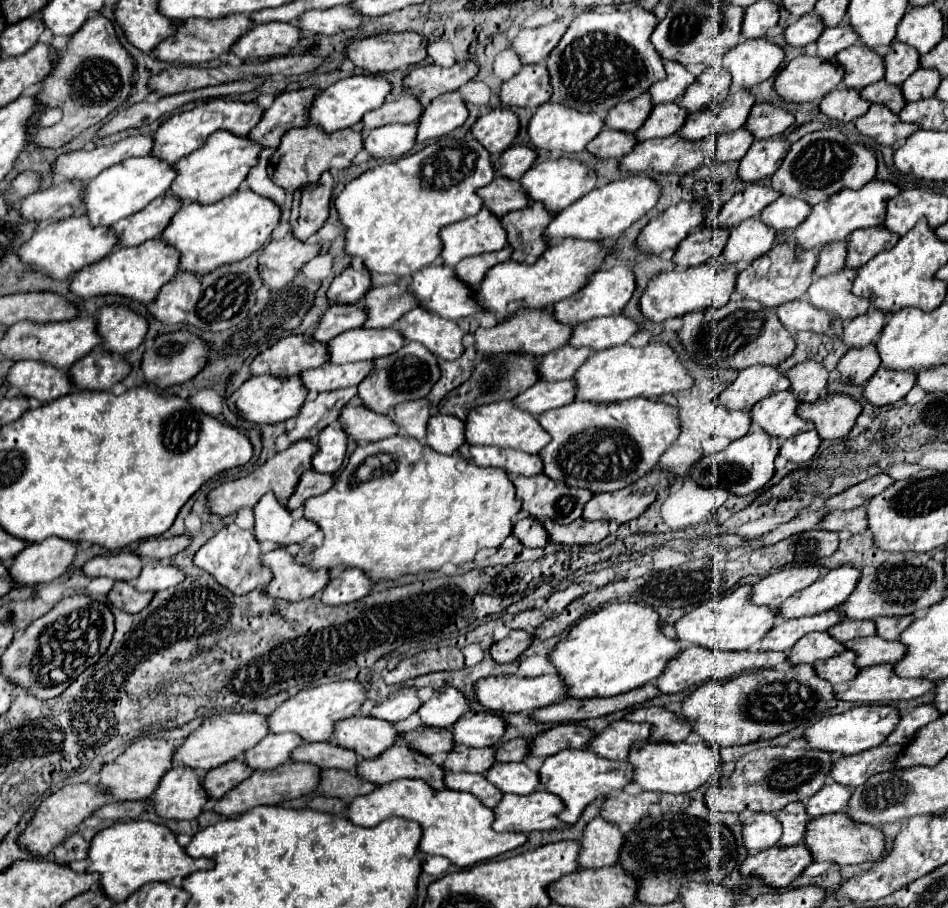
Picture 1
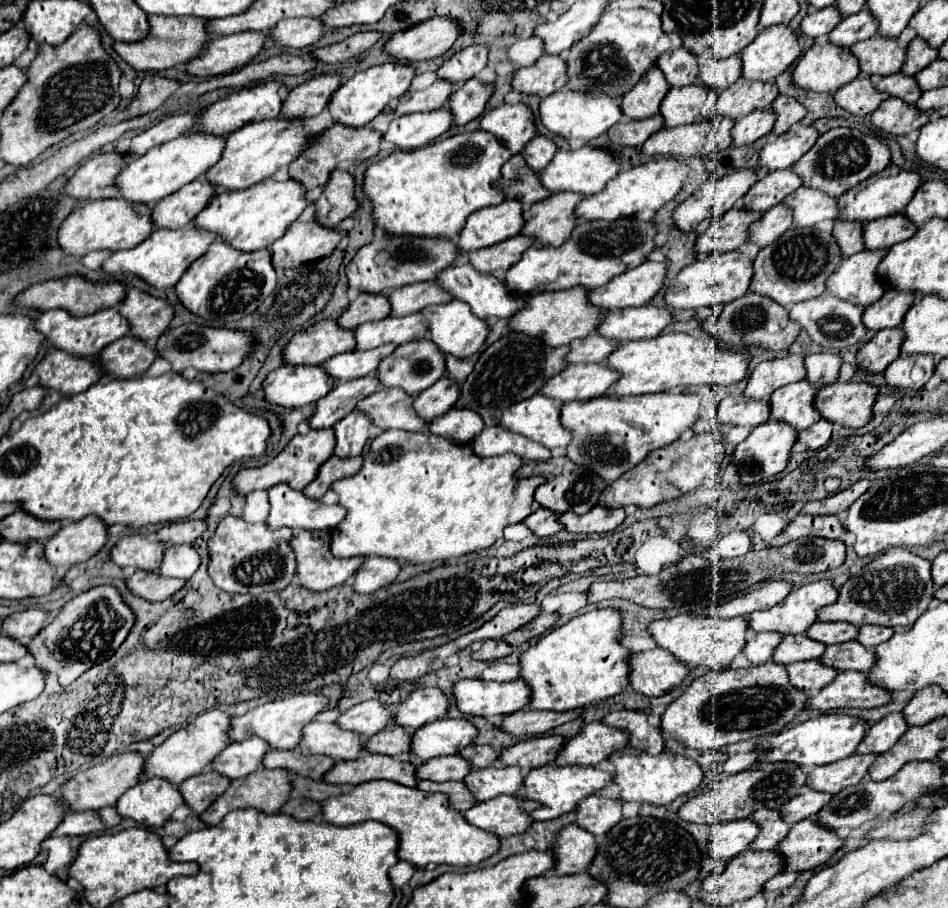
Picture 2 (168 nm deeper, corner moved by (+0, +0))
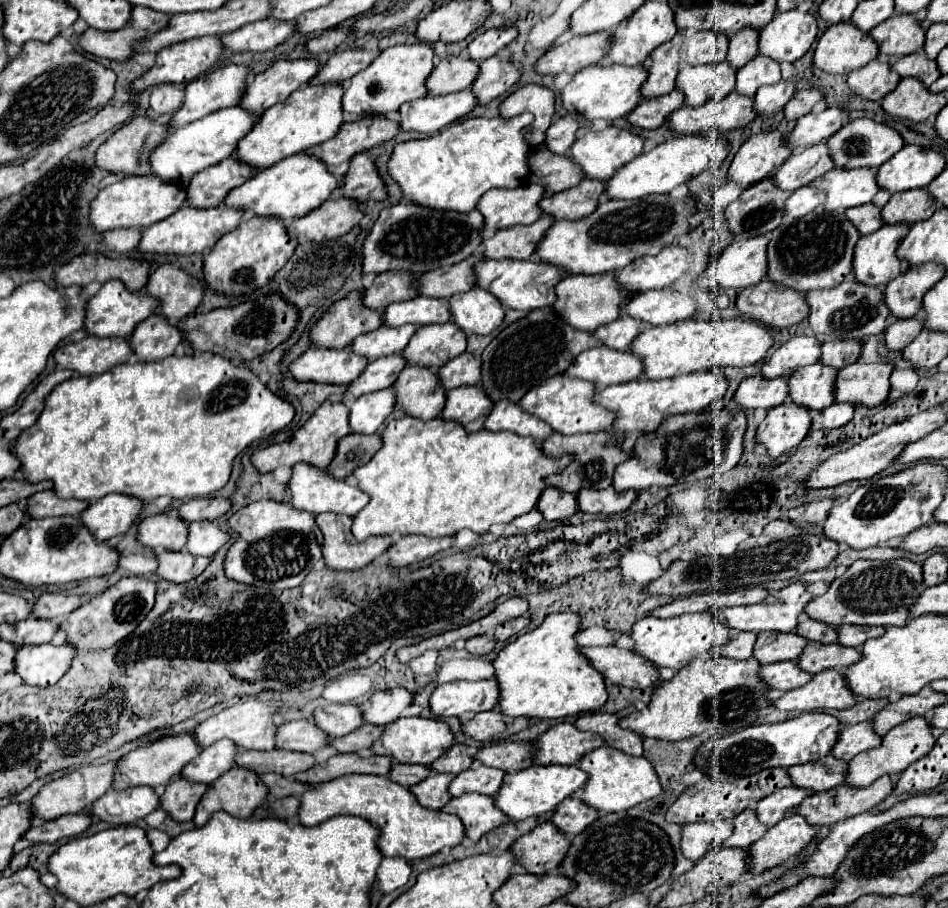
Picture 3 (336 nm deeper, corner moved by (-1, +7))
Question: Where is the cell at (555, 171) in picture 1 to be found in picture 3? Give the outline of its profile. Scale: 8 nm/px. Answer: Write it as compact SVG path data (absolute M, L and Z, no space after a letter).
M607 127L599 133L595 133L590 128L581 128L577 131L577 139L569 149L569 159L581 169L583 177L587 179L597 179L597 181L607 181L615 169L637 157L643 149L643 139L633 135L627 129L617 129L617 127Z

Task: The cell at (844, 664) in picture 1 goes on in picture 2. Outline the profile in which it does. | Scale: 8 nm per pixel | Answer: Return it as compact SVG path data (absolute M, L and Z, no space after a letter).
M816 660L788 664L786 672L788 672L790 684L794 688L800 688L806 694L816 694L820 688L830 684L830 680L836 676L834 668L828 668Z

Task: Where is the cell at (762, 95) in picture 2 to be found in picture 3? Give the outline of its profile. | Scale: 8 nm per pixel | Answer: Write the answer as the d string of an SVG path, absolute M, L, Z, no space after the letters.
M757 55L753 61L749 61L745 67L737 71L735 93L743 97L753 97L759 87L775 85L779 81L781 81L781 71L777 61L769 61L769 57Z

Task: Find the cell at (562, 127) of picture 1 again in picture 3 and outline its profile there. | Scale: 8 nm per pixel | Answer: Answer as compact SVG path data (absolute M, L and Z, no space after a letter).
M607 65L607 67L585 67L579 73L573 75L571 83L561 89L559 97L563 107L567 109L567 113L583 117L585 121L595 121L595 119L619 119L625 117L639 101L639 85L643 83L647 71L645 67L637 67L637 69L625 69L625 65Z

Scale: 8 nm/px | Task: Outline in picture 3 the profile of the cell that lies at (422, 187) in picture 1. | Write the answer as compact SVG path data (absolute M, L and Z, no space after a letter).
M525 113L513 119L469 117L451 123L451 127L445 127L431 137L397 143L387 161L387 173L401 187L403 199L413 205L469 213L489 189L513 189L527 181L529 169L525 153L529 151L529 145L525 143L521 129L531 121L533 115Z

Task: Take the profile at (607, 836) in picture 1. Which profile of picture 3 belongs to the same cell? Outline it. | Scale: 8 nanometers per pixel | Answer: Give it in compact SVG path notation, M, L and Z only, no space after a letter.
M547 821L537 825L531 833L521 837L517 845L513 845L513 853L529 873L543 875L543 873L557 873L561 863L571 847L569 835L557 829L555 823Z

